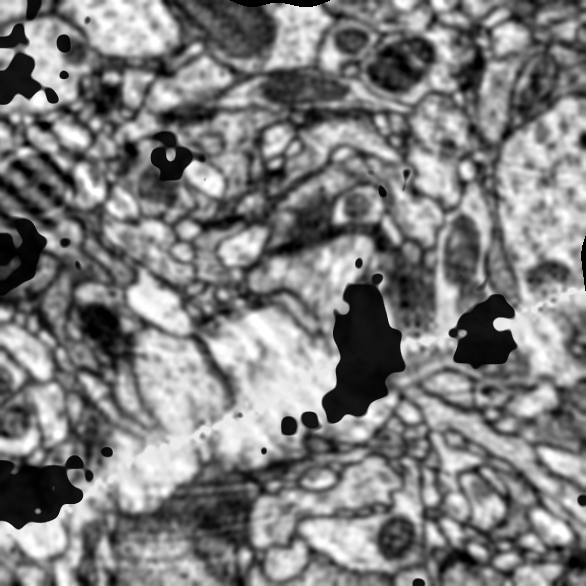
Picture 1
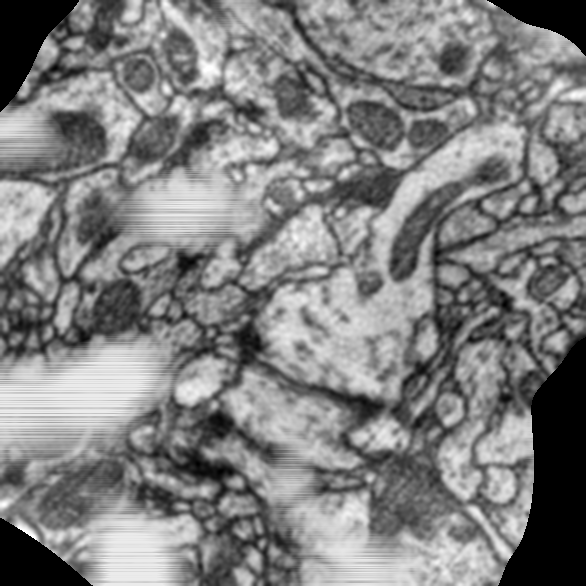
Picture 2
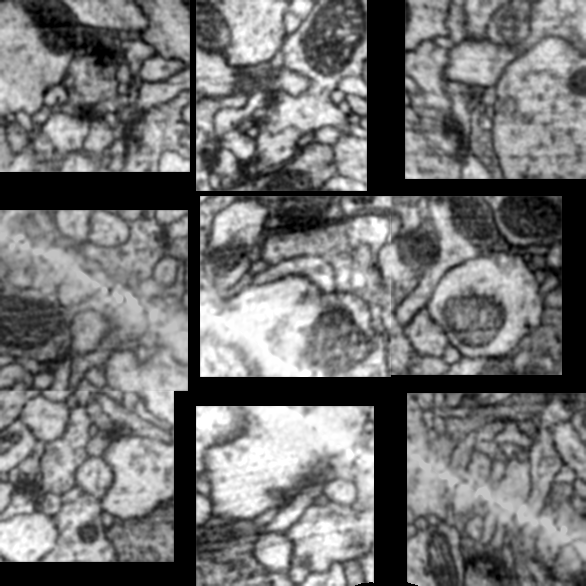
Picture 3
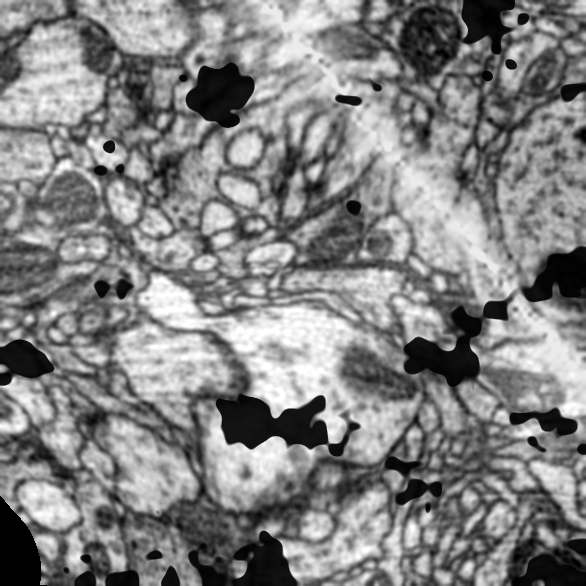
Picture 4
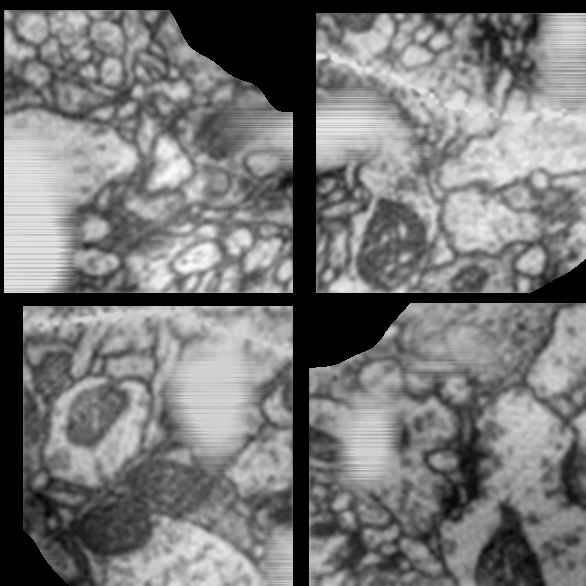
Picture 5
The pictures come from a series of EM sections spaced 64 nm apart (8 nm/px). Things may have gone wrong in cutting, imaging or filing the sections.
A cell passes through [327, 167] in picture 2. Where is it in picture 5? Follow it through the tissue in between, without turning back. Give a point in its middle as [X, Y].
[283, 457]

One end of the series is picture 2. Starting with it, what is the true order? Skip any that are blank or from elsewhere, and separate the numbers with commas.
2, 1, 4, 3, 5

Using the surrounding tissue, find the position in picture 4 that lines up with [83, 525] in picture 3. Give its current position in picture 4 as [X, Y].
[103, 509]

